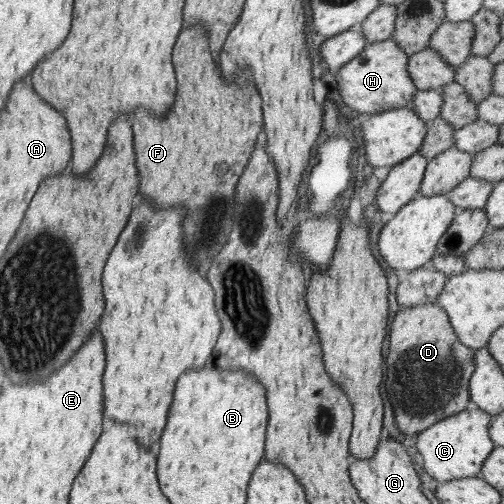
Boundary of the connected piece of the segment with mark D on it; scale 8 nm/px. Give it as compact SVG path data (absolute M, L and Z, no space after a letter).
M438 303L402 308L390 324L384 388L392 402L396 426L405 435L418 435L438 421L463 412L469 403L469 380L474 373L475 351L460 343L446 311Z

